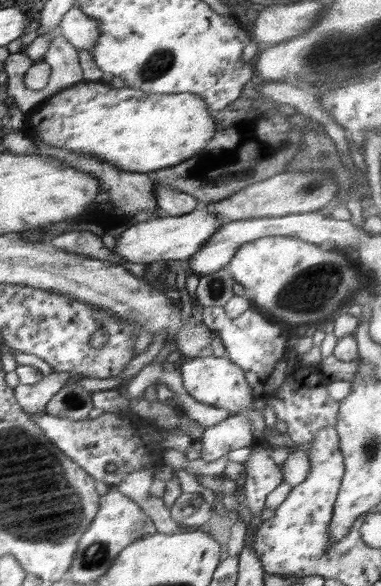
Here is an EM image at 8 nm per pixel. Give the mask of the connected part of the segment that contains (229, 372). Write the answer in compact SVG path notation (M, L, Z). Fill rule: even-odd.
M206 353L199 357L188 359L180 368L180 373L182 373L184 380L184 389L190 394L190 397L200 403L207 403L220 409L230 410L233 415L245 415L249 422L252 422L256 441L263 441L264 419L253 407L252 388L247 381L247 373L239 364L232 363L232 360L227 355L216 357Z

